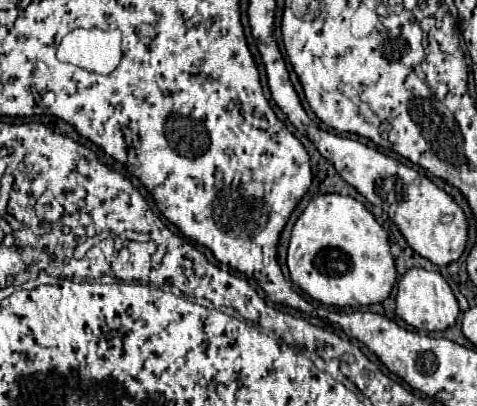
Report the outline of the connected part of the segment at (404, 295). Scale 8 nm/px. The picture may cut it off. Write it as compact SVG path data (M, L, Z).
M410 268L398 282L396 294L396 314L416 330L446 330L456 324L460 314L456 296L450 284L442 278L440 272L428 272L424 268Z

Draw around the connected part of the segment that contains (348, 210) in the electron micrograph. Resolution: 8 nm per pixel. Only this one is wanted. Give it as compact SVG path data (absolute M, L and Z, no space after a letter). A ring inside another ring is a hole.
M342 194L314 196L292 228L288 270L296 286L326 306L368 306L390 296L396 282L386 230L362 202Z

